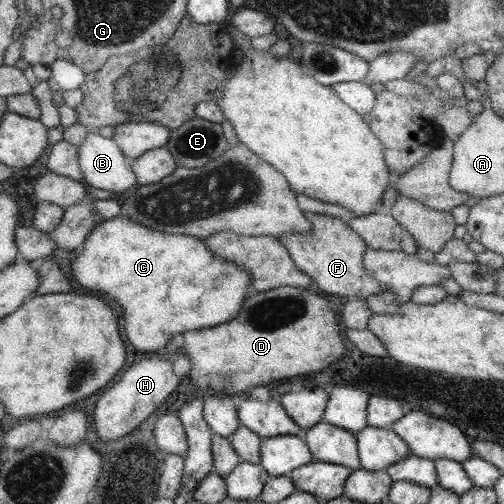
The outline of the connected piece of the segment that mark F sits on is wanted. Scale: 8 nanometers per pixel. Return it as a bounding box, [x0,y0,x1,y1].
[277,212,387,298]

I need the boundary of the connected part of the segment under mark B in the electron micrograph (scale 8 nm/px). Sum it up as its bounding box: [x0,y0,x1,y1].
[78,132,137,194]

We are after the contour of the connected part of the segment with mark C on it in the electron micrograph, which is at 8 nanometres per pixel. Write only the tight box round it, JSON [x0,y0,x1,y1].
[69,215,250,352]

